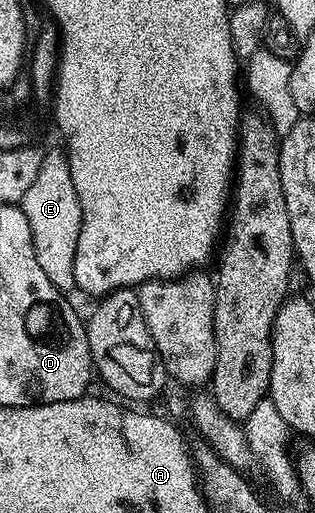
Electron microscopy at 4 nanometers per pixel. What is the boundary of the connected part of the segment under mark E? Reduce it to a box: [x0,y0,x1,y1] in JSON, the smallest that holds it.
[18,147,82,291]

